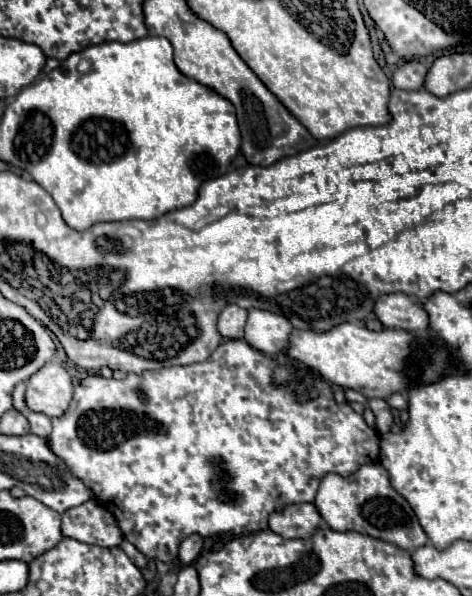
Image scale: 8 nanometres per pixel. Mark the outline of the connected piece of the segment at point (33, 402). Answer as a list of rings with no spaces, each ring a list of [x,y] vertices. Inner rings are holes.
[[[47,362],[27,380],[25,402],[29,410],[43,412],[49,418],[61,416],[73,398],[73,382],[61,362]]]

